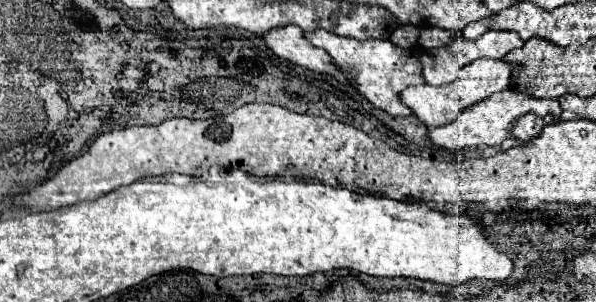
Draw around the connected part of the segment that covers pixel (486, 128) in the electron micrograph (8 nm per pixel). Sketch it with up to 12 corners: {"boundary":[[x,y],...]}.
{"boundary":[[511,89],[429,129],[445,149],[499,147],[525,113],[561,115],[559,101]]}

